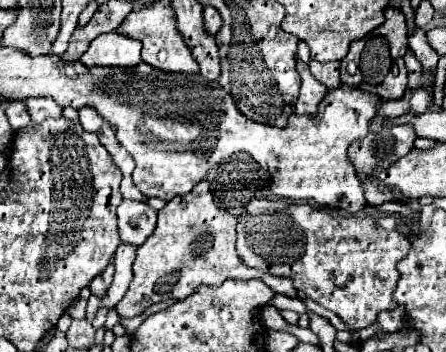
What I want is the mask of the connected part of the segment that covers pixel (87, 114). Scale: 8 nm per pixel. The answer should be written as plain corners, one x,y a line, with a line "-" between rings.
81,108
79,110
79,122
83,126
83,130
99,134
105,128
105,120
93,110
93,108

